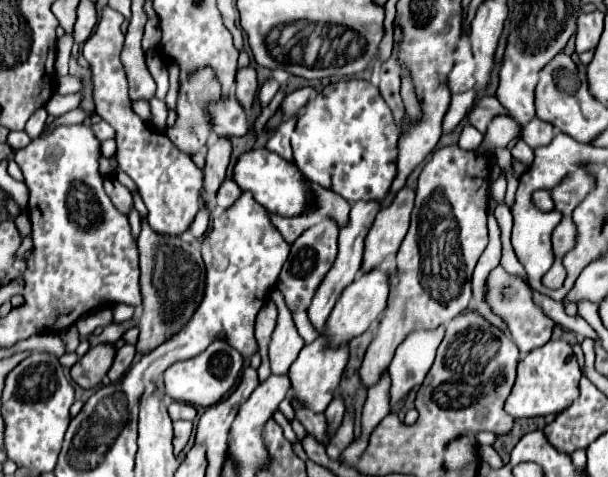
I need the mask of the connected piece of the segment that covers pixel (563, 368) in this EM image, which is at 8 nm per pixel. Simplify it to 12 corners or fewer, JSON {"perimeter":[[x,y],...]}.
{"perimeter":[[548,341],[518,363],[504,411],[564,411],[582,373],[566,341]]}

